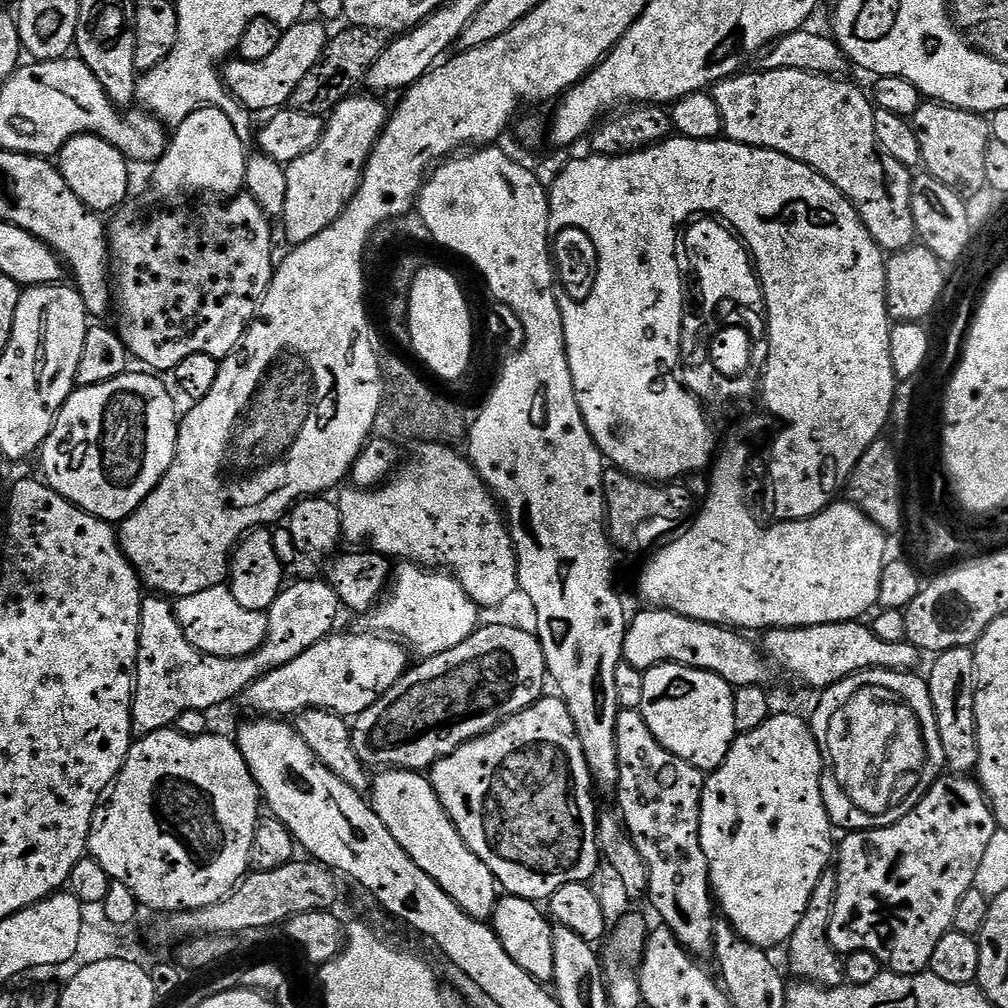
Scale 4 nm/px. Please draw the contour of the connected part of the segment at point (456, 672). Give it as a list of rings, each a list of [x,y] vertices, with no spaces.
[[[495,622],[487,624],[477,628],[466,642],[454,646],[454,650],[416,662],[420,664],[413,663],[402,679],[374,702],[374,706],[355,717],[351,725],[352,741],[365,766],[372,770],[404,768],[408,772],[423,773],[442,758],[454,754],[458,746],[486,735],[503,720],[518,715],[545,695],[544,680],[546,684],[548,667],[540,639],[525,630],[500,626]]]

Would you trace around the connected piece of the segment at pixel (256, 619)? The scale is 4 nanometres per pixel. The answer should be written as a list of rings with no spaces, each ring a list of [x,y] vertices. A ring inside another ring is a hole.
[[[226,586],[207,588],[193,596],[175,601],[176,617],[186,638],[199,652],[208,656],[248,656],[262,646],[268,633],[268,617],[238,606],[234,594]]]

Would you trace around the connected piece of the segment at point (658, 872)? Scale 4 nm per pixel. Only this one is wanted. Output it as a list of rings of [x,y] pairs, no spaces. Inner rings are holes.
[[[622,710],[618,714],[616,741],[620,781],[614,796],[620,799],[619,815],[648,867],[650,882],[647,903],[652,903],[653,910],[660,915],[659,923],[672,931],[674,938],[678,938],[680,945],[690,955],[697,958],[711,957],[716,946],[718,912],[714,907],[712,883],[708,877],[708,863],[700,837],[700,803],[704,793],[705,773],[690,766],[690,762],[678,758],[678,754],[670,754],[670,750],[666,750],[666,746],[662,746],[662,742],[650,734],[650,726],[646,726],[639,711]]]

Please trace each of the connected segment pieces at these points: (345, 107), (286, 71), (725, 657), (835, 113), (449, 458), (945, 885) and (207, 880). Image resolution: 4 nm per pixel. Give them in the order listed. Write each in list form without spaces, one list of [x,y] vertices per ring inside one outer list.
[[[372,94],[360,95],[349,96],[333,112],[329,112],[318,146],[284,169],[286,204],[282,223],[289,245],[310,242],[314,234],[322,234],[322,230],[334,223],[356,196],[366,162],[390,115],[389,105],[380,101],[383,99]]]
[[[301,22],[293,28],[287,29],[281,35],[278,47],[262,62],[250,62],[232,58],[223,65],[222,79],[225,88],[244,108],[253,114],[271,113],[280,110],[291,101],[294,90],[306,74],[320,60],[320,55],[329,42],[330,32],[327,32],[323,23],[308,24]]]
[[[652,606],[644,611],[648,612],[631,617],[628,630],[624,633],[624,660],[630,666],[647,670],[660,664],[681,664],[687,668],[718,674],[733,689],[765,683],[769,665],[757,645],[755,648],[744,637],[747,635],[718,624],[691,620],[677,612],[668,612],[663,606]]]
[[[802,70],[759,71],[745,71],[728,80],[721,80],[711,89],[710,95],[714,102],[718,102],[718,110],[722,114],[723,135],[739,144],[781,152],[822,174],[851,202],[866,230],[870,230],[874,242],[885,253],[901,252],[913,247],[918,240],[912,213],[914,176],[909,168],[898,162],[898,158],[890,158],[890,154],[886,154],[878,142],[878,130],[874,130],[876,108],[869,93],[844,80],[848,78]]]
[[[420,444],[417,447],[416,457],[405,466],[404,469],[397,471],[387,482],[371,489],[365,490],[355,486],[349,487],[349,492],[344,492],[338,499],[340,509],[340,535],[345,541],[349,540],[349,545],[363,546],[365,549],[380,552],[386,557],[396,562],[407,562],[409,564],[419,564],[425,570],[443,570],[448,575],[453,576],[466,590],[466,594],[481,610],[495,610],[500,603],[506,601],[510,594],[514,594],[520,583],[516,573],[516,547],[512,544],[512,534],[508,530],[505,517],[502,515],[501,505],[498,503],[492,491],[484,484],[484,479],[476,473],[472,466],[472,461],[456,453],[457,449],[443,444]]]
[[[944,774],[939,780],[935,780],[930,790],[925,792],[924,797],[898,822],[894,822],[885,828],[869,828],[867,830],[852,830],[847,833],[844,841],[838,844],[838,859],[834,864],[834,875],[836,878],[836,901],[832,907],[832,917],[828,927],[828,937],[836,951],[841,954],[849,952],[869,952],[874,958],[880,960],[881,965],[889,972],[895,972],[897,976],[919,976],[931,965],[932,955],[938,942],[952,928],[954,910],[958,910],[958,902],[962,902],[962,894],[966,894],[973,888],[975,875],[978,874],[978,866],[985,857],[986,846],[997,832],[998,825],[996,815],[992,812],[992,805],[989,804],[983,788],[971,775],[968,774]]]
[[[163,728],[149,736],[139,737],[129,748],[128,757],[124,760],[120,775],[116,777],[107,800],[103,806],[97,807],[92,816],[92,825],[88,831],[87,855],[96,860],[99,866],[102,866],[102,870],[106,872],[111,881],[117,880],[122,882],[122,886],[127,886],[134,893],[137,902],[145,909],[153,908],[156,914],[171,914],[193,912],[199,908],[214,906],[219,900],[224,900],[229,896],[237,884],[248,875],[252,863],[254,830],[262,815],[262,797],[260,787],[256,785],[256,779],[253,778],[246,766],[246,758],[242,758],[240,747],[231,735],[187,736],[172,728]]]

